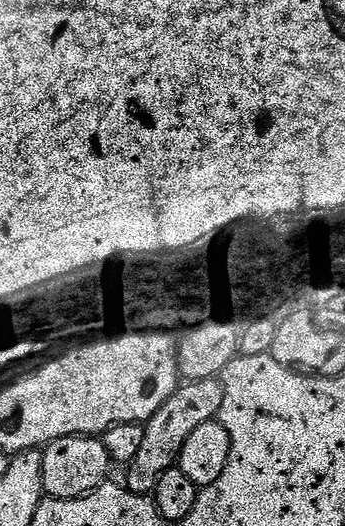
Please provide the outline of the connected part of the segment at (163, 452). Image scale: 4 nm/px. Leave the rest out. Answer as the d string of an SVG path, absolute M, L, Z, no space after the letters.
M218 380L187 381L180 384L168 401L153 414L143 425L145 439L141 439L141 451L126 466L127 481L125 487L131 493L151 495L155 492L155 484L161 479L166 469L172 468L179 460L181 447L185 447L185 439L201 427L201 423L216 420L223 398L223 386Z

